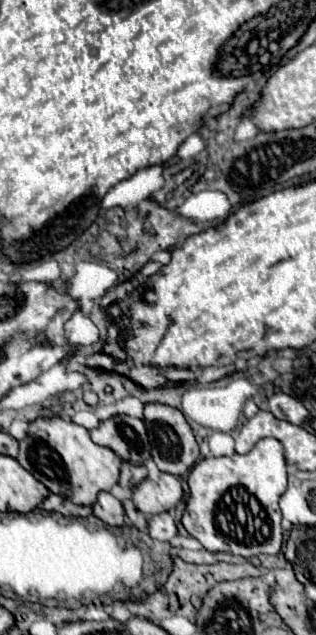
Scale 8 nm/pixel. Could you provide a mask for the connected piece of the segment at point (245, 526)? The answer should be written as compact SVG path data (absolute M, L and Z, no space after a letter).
M277 438L259 440L251 452L203 458L189 474L189 500L183 514L185 530L211 552L231 552L243 558L279 554L283 546L279 498L287 490L287 466Z

